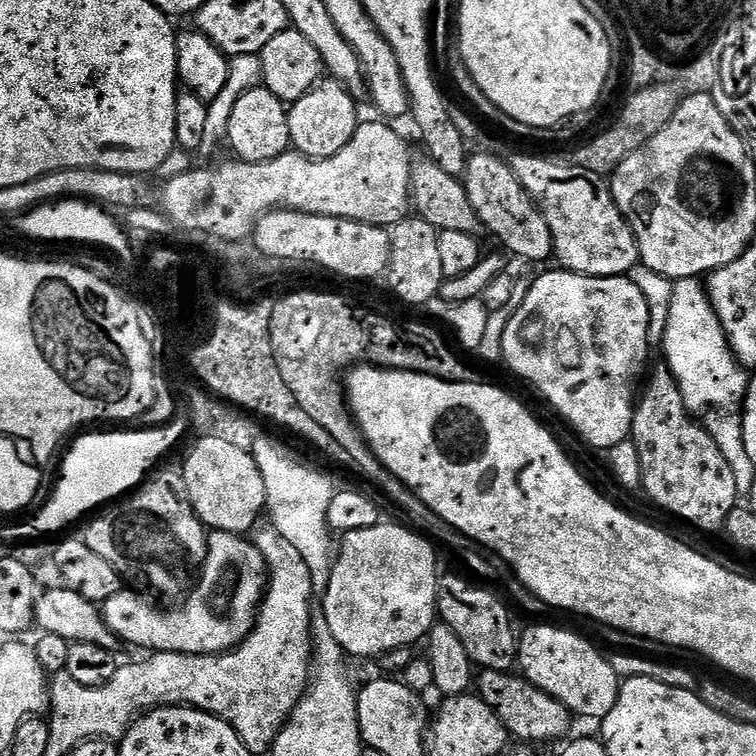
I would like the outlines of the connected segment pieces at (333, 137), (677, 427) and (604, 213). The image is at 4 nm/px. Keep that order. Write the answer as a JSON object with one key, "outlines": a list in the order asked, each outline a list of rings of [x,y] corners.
{"outlines":[[[[321,79],[288,108],[291,147],[310,160],[325,160],[338,154],[338,150],[342,150],[342,146],[346,146],[356,133],[356,104],[357,101],[336,80]]],[[[660,366],[660,369],[653,374],[652,377],[647,377],[648,385],[643,385],[642,395],[639,397],[638,403],[635,405],[632,414],[632,431],[630,433],[630,439],[634,442],[634,446],[638,450],[638,462],[642,462],[642,492],[645,492],[654,503],[660,508],[665,508],[672,516],[677,516],[680,520],[685,520],[688,524],[693,524],[696,528],[701,528],[704,532],[717,532],[719,533],[723,529],[726,518],[730,514],[732,508],[737,507],[738,493],[736,490],[736,483],[734,482],[734,470],[730,470],[730,462],[726,462],[726,458],[722,458],[722,450],[718,450],[718,442],[709,434],[702,423],[697,422],[693,415],[684,408],[682,394],[680,388],[676,385],[675,378],[671,375],[668,369],[664,366]]],[[[540,156],[511,157],[518,182],[528,191],[550,226],[554,260],[561,269],[583,276],[627,276],[640,263],[640,251],[628,221],[618,210],[609,181],[571,162],[555,164]]]]}

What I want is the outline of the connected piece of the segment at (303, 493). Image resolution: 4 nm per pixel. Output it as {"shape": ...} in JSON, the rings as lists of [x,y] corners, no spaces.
{"shape":[[[257,439],[250,452],[265,483],[266,516],[272,519],[269,520],[271,527],[282,534],[298,554],[302,554],[302,562],[306,562],[312,575],[313,589],[327,589],[334,559],[334,536],[328,527],[328,511],[334,491],[331,478],[323,476],[316,468],[299,464],[276,440]]]}

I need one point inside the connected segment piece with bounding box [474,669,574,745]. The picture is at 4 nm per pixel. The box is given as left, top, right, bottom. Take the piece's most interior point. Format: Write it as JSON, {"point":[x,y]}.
{"point":[530,714]}

